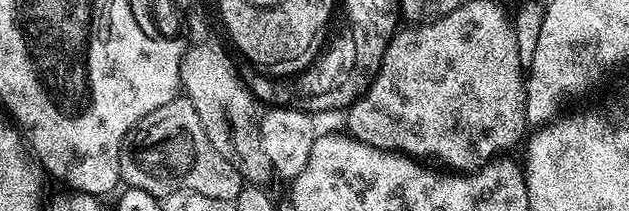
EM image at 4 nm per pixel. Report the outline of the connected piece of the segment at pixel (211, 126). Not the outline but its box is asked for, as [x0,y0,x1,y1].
[180,41,275,185]

